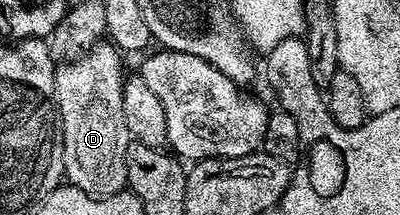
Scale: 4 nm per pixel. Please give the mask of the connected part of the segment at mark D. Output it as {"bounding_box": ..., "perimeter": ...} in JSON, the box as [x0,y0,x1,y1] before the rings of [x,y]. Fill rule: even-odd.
{"bounding_box":[54,43,132,197],"perimeter":[[[97,43],[81,57],[67,60],[54,70],[54,99],[58,103],[62,143],[62,172],[69,184],[84,191],[89,197],[111,197],[127,188],[124,155],[132,138],[128,123],[124,123],[122,60],[124,57],[117,45]]]}

